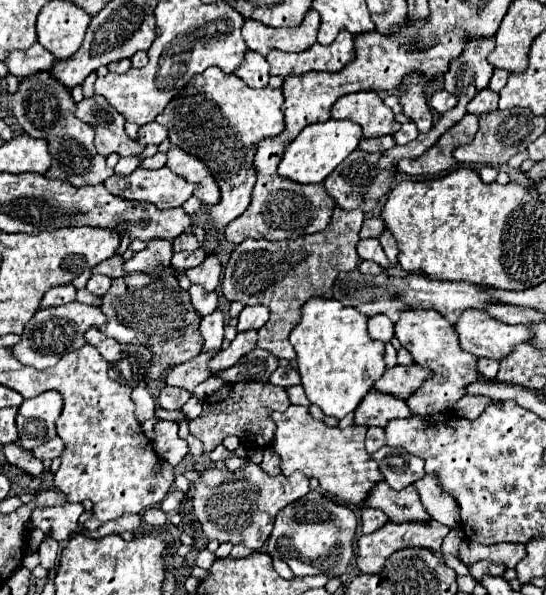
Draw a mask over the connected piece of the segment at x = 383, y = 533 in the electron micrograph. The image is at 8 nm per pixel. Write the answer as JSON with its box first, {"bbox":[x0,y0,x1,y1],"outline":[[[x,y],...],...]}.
{"bbox":[357,520,449,574],"outline":[[[389,520],[383,528],[379,528],[377,532],[373,534],[367,534],[367,536],[361,536],[359,542],[357,542],[357,566],[363,574],[377,574],[383,570],[383,564],[385,560],[401,550],[401,548],[427,548],[431,552],[437,552],[439,546],[441,546],[441,540],[445,538],[445,534],[449,532],[447,526],[439,524],[437,520],[427,520],[427,522],[419,522],[419,520],[413,520],[413,522],[407,522],[407,524],[395,524],[393,520]]]}

